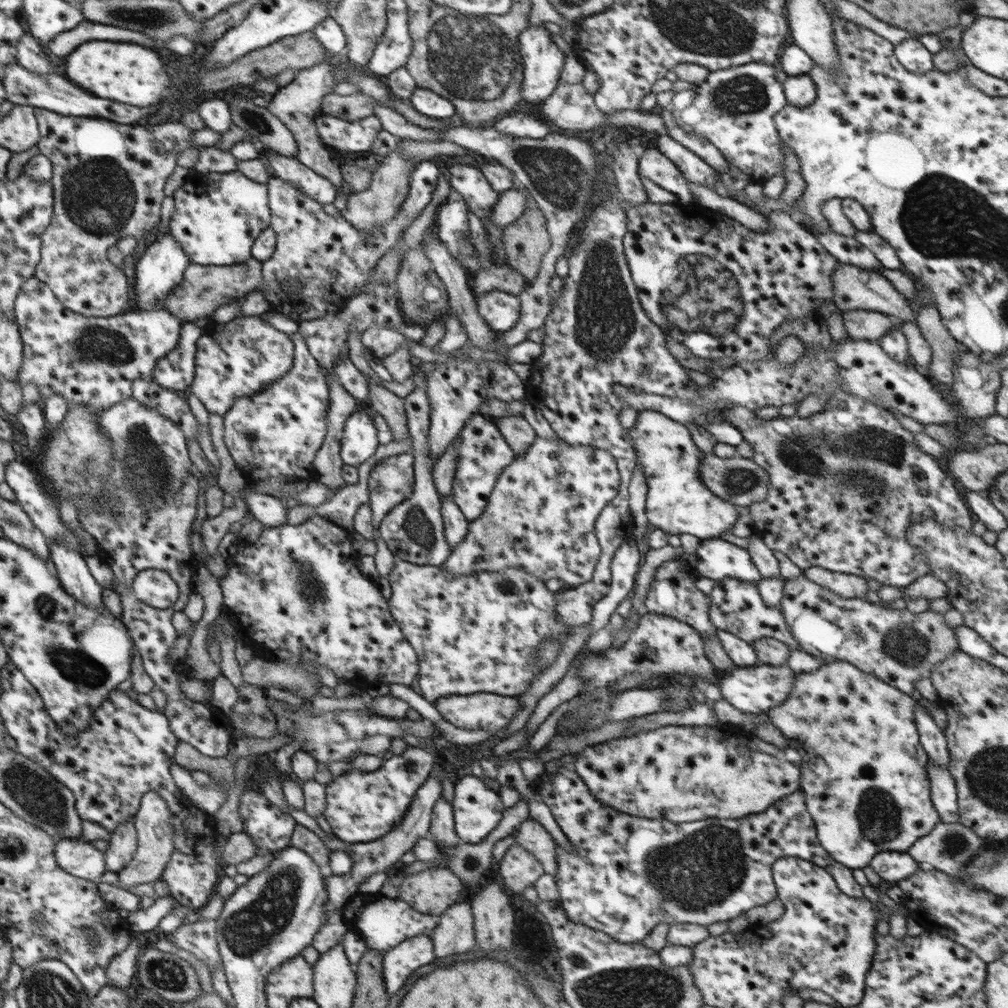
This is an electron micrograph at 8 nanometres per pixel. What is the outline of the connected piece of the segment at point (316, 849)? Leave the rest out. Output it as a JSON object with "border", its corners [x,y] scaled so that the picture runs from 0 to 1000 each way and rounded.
{"border":[[[299,817],[292,819],[292,825],[288,831],[287,839],[294,839],[298,843],[302,843],[304,847],[308,847],[308,851],[312,851],[312,855],[317,859],[321,869],[327,869],[327,867],[329,867],[329,862],[327,858],[325,858],[327,845],[329,843],[325,843],[323,838],[321,838],[321,834],[319,834],[317,830],[313,829],[313,827],[303,819]]]}

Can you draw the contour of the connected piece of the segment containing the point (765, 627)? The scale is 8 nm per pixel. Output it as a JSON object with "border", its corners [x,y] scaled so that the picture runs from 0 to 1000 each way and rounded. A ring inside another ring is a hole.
{"border":[[[724,572],[711,575],[708,576],[708,582],[703,591],[702,609],[704,609],[704,615],[710,624],[722,627],[744,639],[750,635],[766,633],[781,639],[786,645],[793,643],[792,637],[778,615],[776,606],[773,602],[764,602],[760,599],[748,578]]]}

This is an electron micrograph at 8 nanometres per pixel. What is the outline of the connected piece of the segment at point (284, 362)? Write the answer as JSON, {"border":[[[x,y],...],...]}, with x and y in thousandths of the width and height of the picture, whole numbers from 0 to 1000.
{"border":[[[238,313],[231,318],[215,320],[208,331],[195,337],[193,372],[188,383],[195,405],[222,413],[236,395],[244,395],[280,375],[292,361],[289,332],[278,329],[258,313]]]}

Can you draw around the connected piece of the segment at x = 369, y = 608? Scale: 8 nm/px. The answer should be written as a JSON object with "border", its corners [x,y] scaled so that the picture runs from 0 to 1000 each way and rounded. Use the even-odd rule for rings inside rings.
{"border":[[[312,511],[297,522],[280,521],[261,526],[256,537],[238,540],[237,545],[231,552],[230,556],[234,558],[235,563],[233,564],[226,563],[225,569],[218,575],[222,605],[230,617],[234,635],[248,642],[252,649],[257,651],[256,653],[270,655],[272,658],[282,658],[282,660],[288,660],[294,662],[294,664],[298,662],[308,668],[312,668],[315,674],[318,674],[315,663],[311,661],[312,657],[315,657],[317,660],[321,660],[323,663],[329,665],[329,668],[335,672],[335,675],[353,674],[362,682],[370,678],[381,678],[384,680],[393,678],[407,682],[409,677],[411,677],[411,673],[416,670],[416,653],[410,642],[402,635],[398,624],[394,621],[394,617],[388,610],[386,595],[379,591],[374,578],[359,570],[355,562],[353,562],[351,545],[345,527],[316,511]]]}

